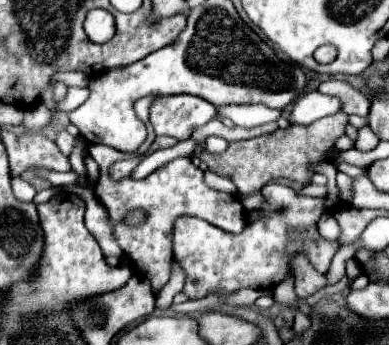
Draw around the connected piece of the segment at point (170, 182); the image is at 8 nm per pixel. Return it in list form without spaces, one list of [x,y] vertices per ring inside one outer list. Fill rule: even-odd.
[[[93,143],[88,146],[88,154],[99,165],[100,175],[93,191],[95,191],[95,197],[107,209],[107,215],[113,223],[113,237],[115,237],[117,245],[133,261],[137,271],[149,279],[155,295],[159,295],[163,285],[169,281],[169,271],[171,271],[169,261],[173,259],[171,229],[173,229],[175,217],[195,215],[227,233],[241,233],[245,227],[245,215],[243,215],[243,207],[241,207],[239,199],[235,195],[209,189],[203,181],[203,171],[199,167],[195,167],[189,157],[179,157],[179,159],[167,163],[165,167],[153,171],[149,177],[145,177],[141,181],[123,179],[123,181],[115,183],[109,179],[107,169],[111,163],[115,163],[119,159],[127,159],[127,153],[121,153],[113,147],[101,143]],[[135,209],[141,209],[145,213],[145,221],[141,225],[125,225],[123,219]]]

